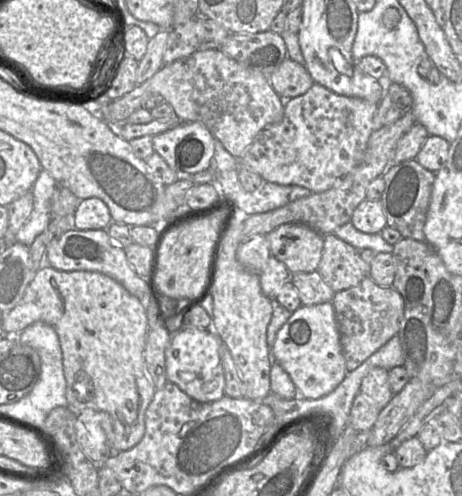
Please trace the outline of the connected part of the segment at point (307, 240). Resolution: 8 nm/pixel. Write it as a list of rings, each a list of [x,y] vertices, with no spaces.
[[[287,223],[266,234],[271,256],[281,261],[291,274],[317,269],[322,257],[324,235],[301,223]]]

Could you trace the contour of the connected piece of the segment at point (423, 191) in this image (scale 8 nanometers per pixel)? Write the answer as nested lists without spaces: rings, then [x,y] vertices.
[[[416,159],[391,163],[382,174],[385,189],[380,202],[387,220],[387,226],[399,231],[403,238],[425,241],[423,228],[435,175],[436,173],[425,169]]]

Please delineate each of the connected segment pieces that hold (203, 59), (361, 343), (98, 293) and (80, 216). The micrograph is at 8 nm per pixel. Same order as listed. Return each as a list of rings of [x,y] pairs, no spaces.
[[[217,49],[199,50],[189,56],[163,65],[151,78],[138,84],[132,91],[107,105],[95,105],[92,110],[109,125],[117,128],[134,111],[141,108],[145,100],[154,94],[160,94],[174,110],[182,122],[203,124],[233,157],[237,158],[253,142],[266,126],[278,123],[283,117],[284,99],[274,91],[263,73],[247,68]]]
[[[369,276],[357,286],[336,292],[332,304],[347,371],[355,370],[398,333],[404,313],[401,294],[393,287],[379,286]]]
[[[45,264],[36,272],[20,302],[9,312],[4,312],[3,328],[8,335],[18,335],[35,322],[49,324],[58,335],[66,379],[66,398],[71,411],[77,414],[83,409],[92,408],[110,415],[114,431],[112,453],[137,445],[144,436],[145,412],[156,391],[147,375],[143,358],[148,318],[141,301],[118,281],[100,272],[65,272]]]
[[[97,197],[80,199],[74,213],[74,229],[103,229],[112,219],[107,204]]]

